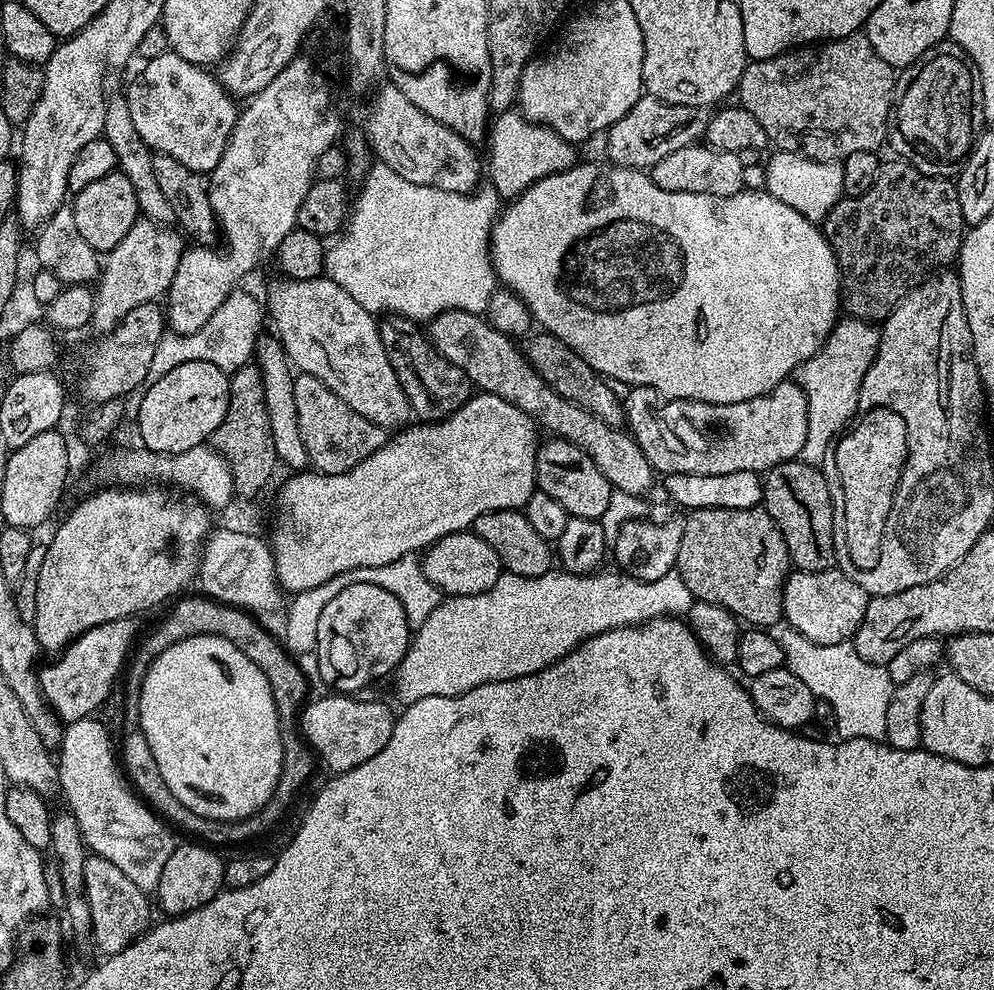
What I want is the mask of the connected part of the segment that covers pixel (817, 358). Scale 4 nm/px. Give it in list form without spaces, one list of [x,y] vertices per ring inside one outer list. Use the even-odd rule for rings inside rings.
[[[848,316],[832,327],[832,333],[824,345],[805,364],[800,365],[798,383],[808,403],[806,442],[799,455],[801,461],[815,466],[823,465],[825,454],[849,427],[850,421],[857,415],[862,378],[866,378],[866,370],[870,370],[879,345],[880,328],[875,323]]]

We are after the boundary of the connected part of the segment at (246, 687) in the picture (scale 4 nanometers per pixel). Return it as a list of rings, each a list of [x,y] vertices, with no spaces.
[[[191,636],[174,646],[170,646],[162,655],[153,660],[144,675],[144,685],[140,688],[140,719],[139,731],[146,734],[146,742],[150,742],[150,754],[154,754],[154,762],[158,762],[158,771],[162,774],[162,782],[170,786],[170,794],[178,798],[186,810],[198,814],[207,820],[222,820],[225,822],[243,822],[250,816],[256,815],[264,803],[271,798],[272,792],[278,786],[278,778],[284,761],[282,738],[280,737],[280,719],[274,706],[274,694],[270,694],[270,682],[266,682],[266,674],[238,650],[232,642],[221,636]]]

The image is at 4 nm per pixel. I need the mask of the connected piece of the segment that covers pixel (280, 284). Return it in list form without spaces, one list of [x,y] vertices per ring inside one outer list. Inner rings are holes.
[[[328,277],[279,279],[268,288],[266,308],[270,320],[276,323],[275,335],[291,365],[303,375],[318,378],[331,392],[338,394],[346,406],[365,416],[371,424],[385,430],[403,429],[414,413],[390,360],[386,358],[386,345],[381,342],[373,313],[360,306],[342,286]]]

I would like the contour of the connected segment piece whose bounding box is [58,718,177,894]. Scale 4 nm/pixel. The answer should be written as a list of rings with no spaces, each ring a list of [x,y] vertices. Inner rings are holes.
[[[96,718],[73,720],[65,727],[64,738],[58,749],[58,784],[62,792],[64,788],[64,796],[68,799],[67,811],[78,822],[85,845],[95,855],[106,858],[106,862],[114,862],[114,866],[118,866],[118,870],[122,870],[122,874],[126,874],[126,878],[130,878],[130,882],[134,882],[138,890],[155,893],[158,878],[162,878],[162,866],[166,866],[166,858],[170,858],[170,854],[176,849],[177,841],[172,840],[173,829],[130,787],[123,771],[118,767],[114,744],[108,741],[107,730]]]

